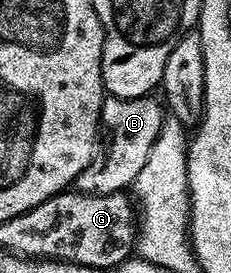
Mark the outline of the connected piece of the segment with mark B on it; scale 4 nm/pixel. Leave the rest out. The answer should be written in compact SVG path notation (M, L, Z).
M104 97L99 117L102 134L97 157L75 177L74 189L85 194L117 194L134 187L141 168L145 168L145 160L149 160L149 152L153 152L164 117L165 106L158 97Z

